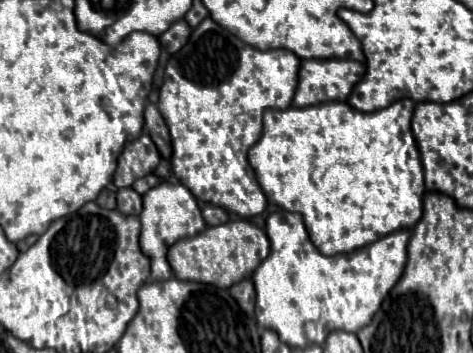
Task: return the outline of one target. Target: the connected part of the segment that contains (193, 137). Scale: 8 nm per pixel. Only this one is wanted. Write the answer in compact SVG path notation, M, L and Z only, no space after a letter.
M211 17L201 21L191 31L187 45L169 59L159 95L159 111L173 139L173 171L197 199L219 205L231 213L237 213L239 217L253 217L265 211L267 197L261 185L257 183L255 173L249 171L247 151L261 137L263 111L267 107L291 107L295 85L299 83L299 65L301 59L295 53L285 49L259 51L219 27Z

